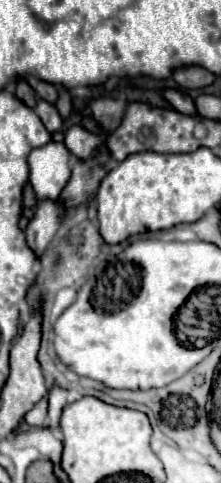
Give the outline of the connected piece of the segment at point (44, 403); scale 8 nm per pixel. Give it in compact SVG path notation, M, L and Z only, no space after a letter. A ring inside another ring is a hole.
M42 398L42 400L24 416L24 422L30 424L30 426L42 428L42 426L46 426L46 418L48 418L48 398Z

